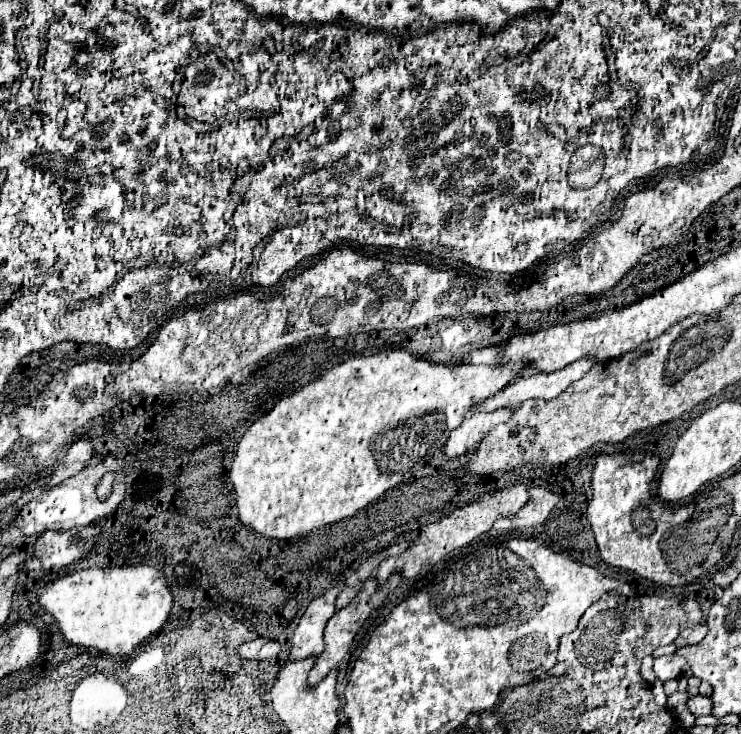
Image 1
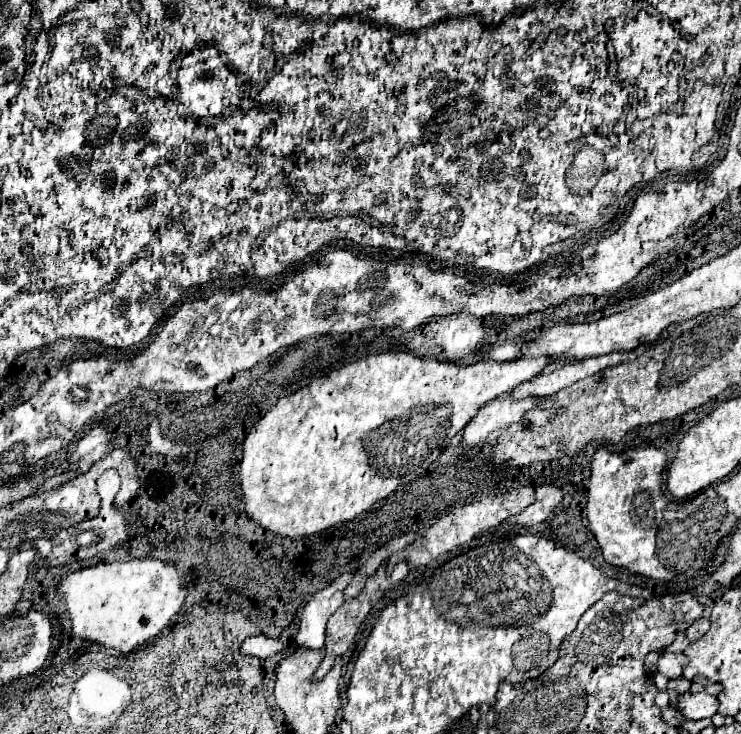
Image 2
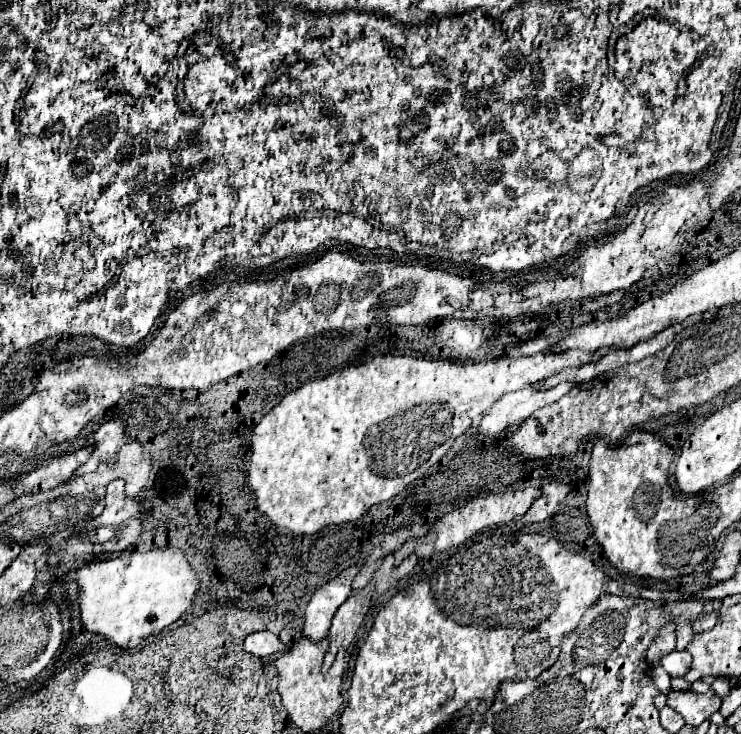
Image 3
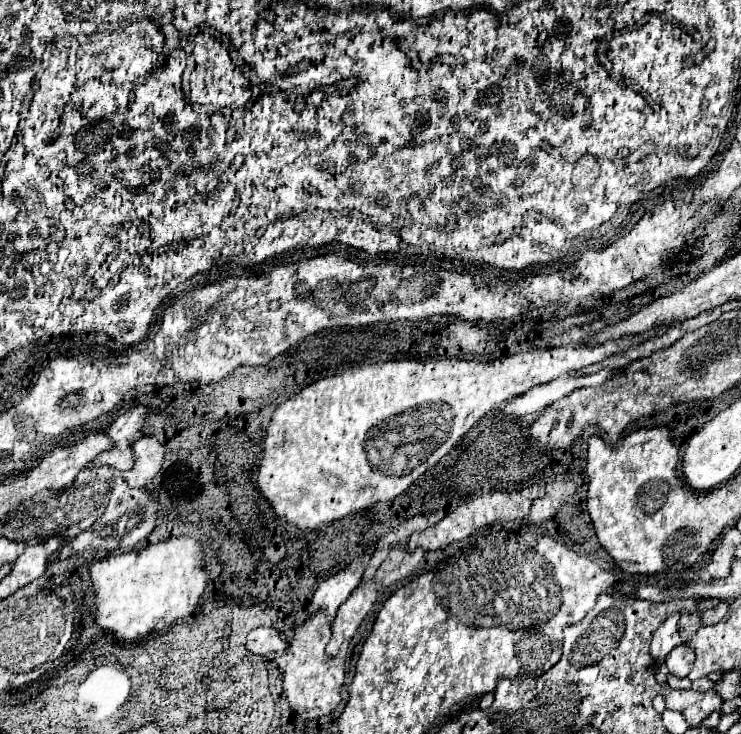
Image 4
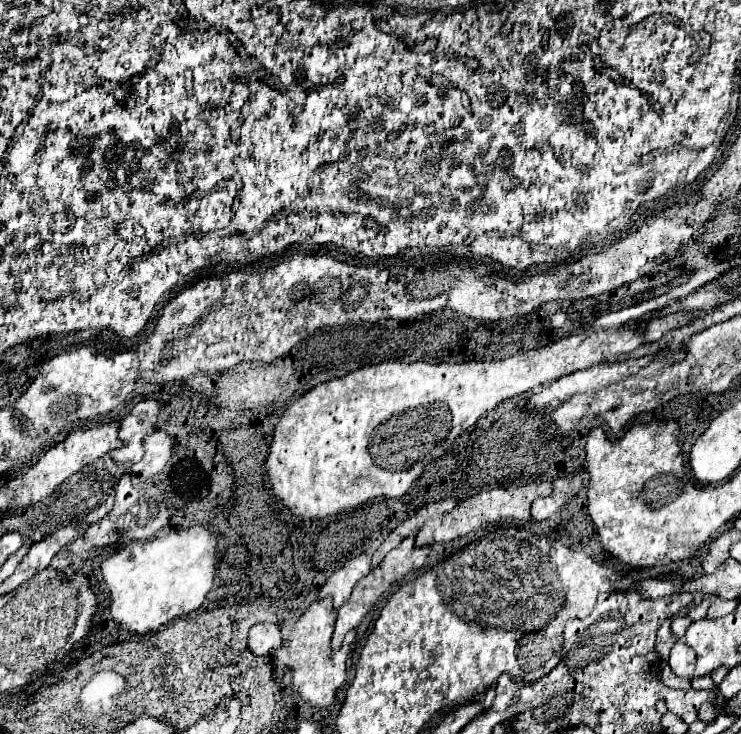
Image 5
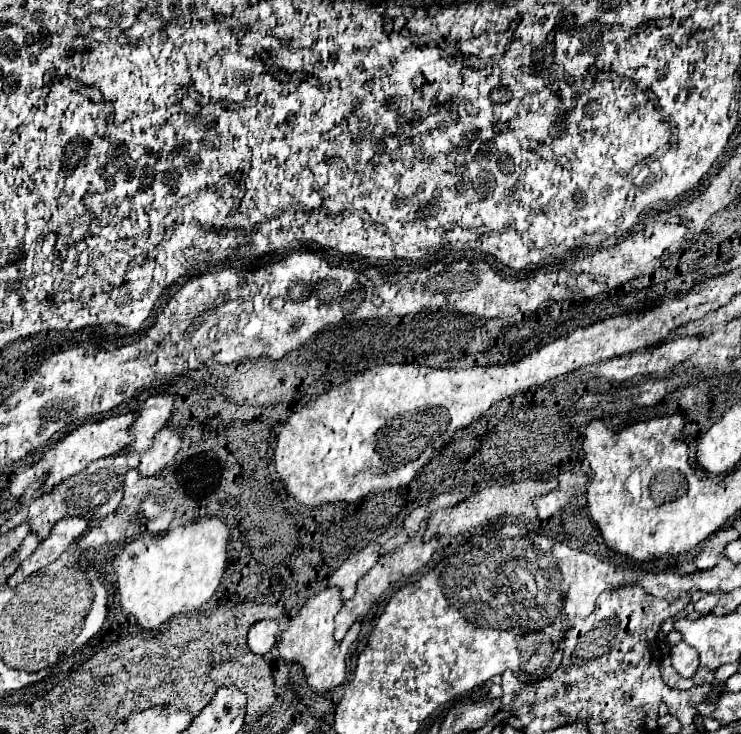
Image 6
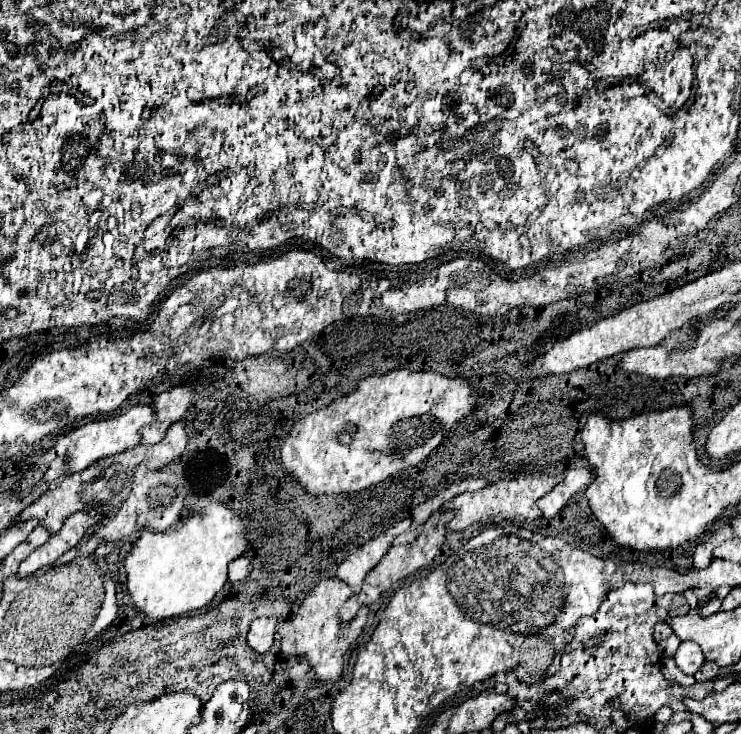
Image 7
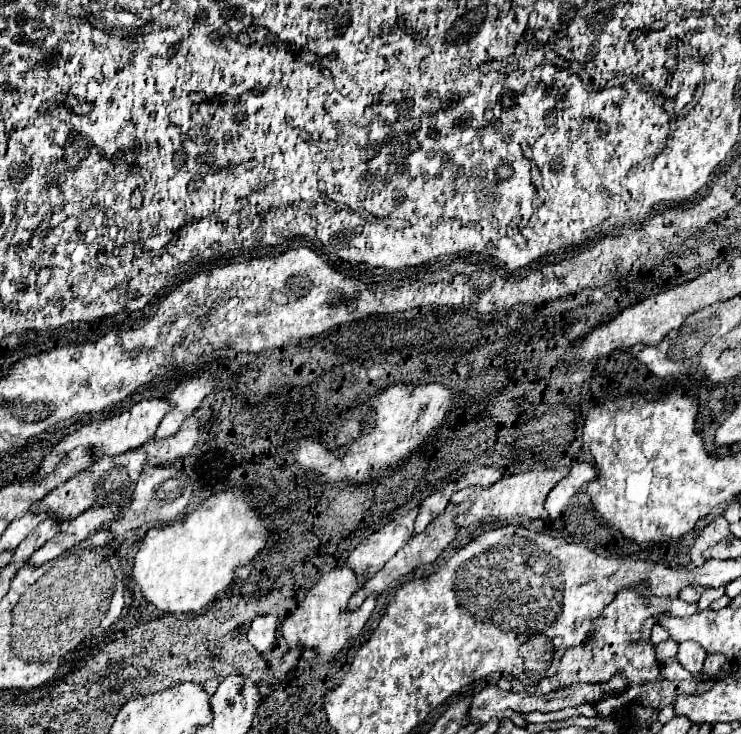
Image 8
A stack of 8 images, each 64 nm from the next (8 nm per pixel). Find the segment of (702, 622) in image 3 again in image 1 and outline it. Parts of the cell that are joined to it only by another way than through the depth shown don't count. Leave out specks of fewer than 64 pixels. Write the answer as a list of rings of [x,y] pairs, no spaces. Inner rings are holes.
[[[698,622],[698,624],[692,624],[688,628],[684,628],[676,640],[678,646],[688,646],[688,644],[698,644],[704,636],[708,634],[708,624],[706,622]]]

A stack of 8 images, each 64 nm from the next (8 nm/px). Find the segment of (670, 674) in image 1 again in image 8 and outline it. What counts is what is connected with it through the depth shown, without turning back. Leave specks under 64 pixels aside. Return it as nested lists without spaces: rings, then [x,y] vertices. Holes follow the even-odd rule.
[[[682,642],[680,648],[678,648],[678,662],[688,670],[688,672],[700,672],[702,670],[702,664],[704,664],[704,658],[706,658],[706,652],[704,648],[700,648],[700,644],[696,642]]]

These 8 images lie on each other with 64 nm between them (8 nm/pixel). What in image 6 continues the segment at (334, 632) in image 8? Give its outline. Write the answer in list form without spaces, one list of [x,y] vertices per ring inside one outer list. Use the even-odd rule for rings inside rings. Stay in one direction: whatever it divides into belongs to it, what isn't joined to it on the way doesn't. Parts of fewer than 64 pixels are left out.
[[[322,588],[314,596],[306,600],[302,610],[290,620],[290,626],[282,632],[278,652],[284,660],[292,660],[304,668],[304,680],[316,694],[328,692],[328,688],[338,686],[346,678],[346,654],[348,654],[352,642],[356,640],[362,618],[354,622],[354,626],[348,630],[342,642],[334,640],[334,616],[338,614],[340,606],[344,604],[340,588]]]

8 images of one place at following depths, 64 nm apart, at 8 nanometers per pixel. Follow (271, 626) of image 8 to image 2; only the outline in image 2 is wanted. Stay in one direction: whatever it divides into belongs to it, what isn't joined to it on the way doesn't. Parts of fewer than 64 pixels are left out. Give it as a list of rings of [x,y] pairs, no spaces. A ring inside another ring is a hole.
[[[260,634],[260,636],[246,638],[240,646],[240,652],[248,654],[248,656],[256,656],[256,658],[268,658],[268,656],[274,656],[276,652],[280,652],[282,648],[284,646],[282,646],[280,640]]]

